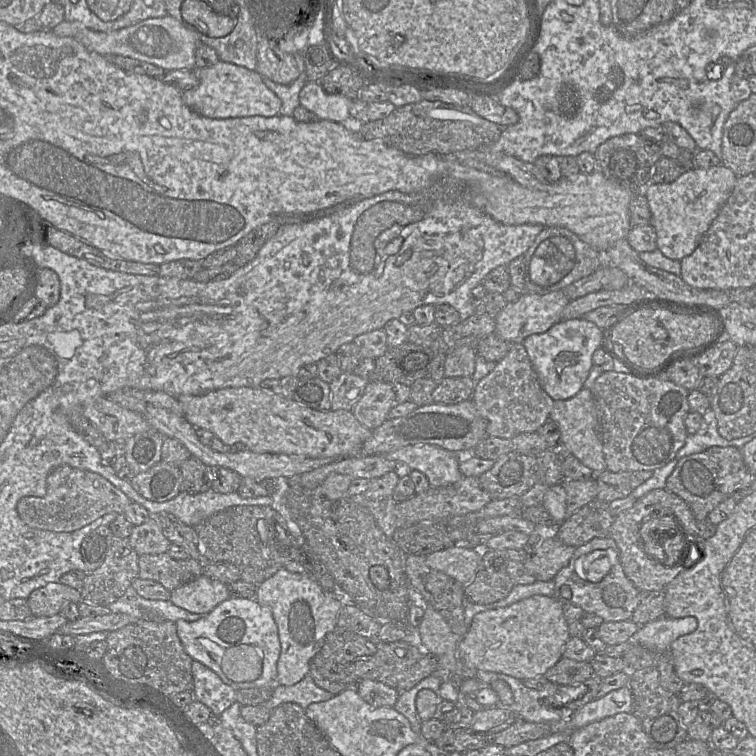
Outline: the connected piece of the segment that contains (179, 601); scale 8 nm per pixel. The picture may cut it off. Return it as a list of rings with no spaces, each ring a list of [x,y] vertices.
[[[201,575],[171,592],[171,602],[192,613],[208,614],[230,597],[228,585]]]

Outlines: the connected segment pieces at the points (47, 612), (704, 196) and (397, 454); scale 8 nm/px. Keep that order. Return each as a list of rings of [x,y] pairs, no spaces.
[[[51,582],[32,591],[27,600],[34,616],[48,617],[60,613],[66,603],[79,604],[82,601],[82,596],[81,590],[61,582]]]
[[[721,164],[710,168],[695,167],[671,183],[650,183],[643,193],[651,211],[650,225],[657,235],[657,249],[672,260],[680,261],[691,255],[727,202],[736,181],[736,174]]]
[[[416,444],[409,445],[384,455],[387,459],[400,465],[400,471],[417,470],[428,479],[430,487],[442,487],[459,481],[463,475],[459,470],[460,455],[456,452],[445,450],[436,445]]]

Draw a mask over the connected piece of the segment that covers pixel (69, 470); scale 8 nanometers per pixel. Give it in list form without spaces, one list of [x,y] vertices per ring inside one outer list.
[[[68,465],[55,468],[47,477],[44,497],[26,496],[20,499],[17,511],[21,520],[34,529],[53,532],[73,532],[105,514],[124,513],[131,500],[103,476]]]

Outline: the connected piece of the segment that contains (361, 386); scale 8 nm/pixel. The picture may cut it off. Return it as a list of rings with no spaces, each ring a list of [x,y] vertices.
[[[342,372],[338,378],[330,383],[331,410],[349,410],[362,397],[369,378],[362,378],[353,372]]]

